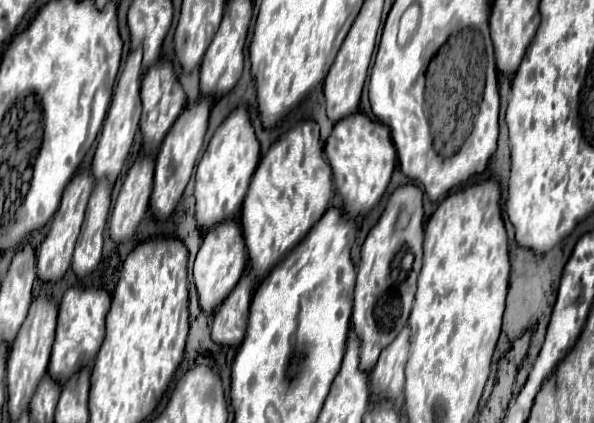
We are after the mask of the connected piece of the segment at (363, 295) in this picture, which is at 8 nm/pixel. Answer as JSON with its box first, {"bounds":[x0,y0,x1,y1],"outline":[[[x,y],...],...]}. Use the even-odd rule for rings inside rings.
{"bounds":[353,186,423,372],"outline":[[[401,186],[397,188],[391,196],[389,202],[379,218],[379,222],[371,228],[371,232],[365,238],[365,244],[361,248],[361,262],[359,262],[359,272],[357,272],[357,284],[355,284],[355,296],[353,296],[353,330],[357,332],[357,336],[361,338],[361,370],[369,372],[381,350],[399,334],[399,330],[407,324],[411,306],[413,306],[413,296],[415,296],[415,286],[417,286],[417,276],[421,270],[421,256],[423,256],[423,216],[419,220],[415,220],[415,212],[421,212],[421,198],[415,200],[415,196],[409,194],[409,188],[415,186]],[[405,206],[409,208],[409,212],[413,212],[411,216],[411,224],[403,230],[403,232],[395,232],[395,218],[399,208]],[[411,242],[411,246],[415,248],[415,264],[411,268],[411,272],[407,274],[407,280],[403,280],[403,284],[393,284],[391,278],[391,262],[393,256]]]}

